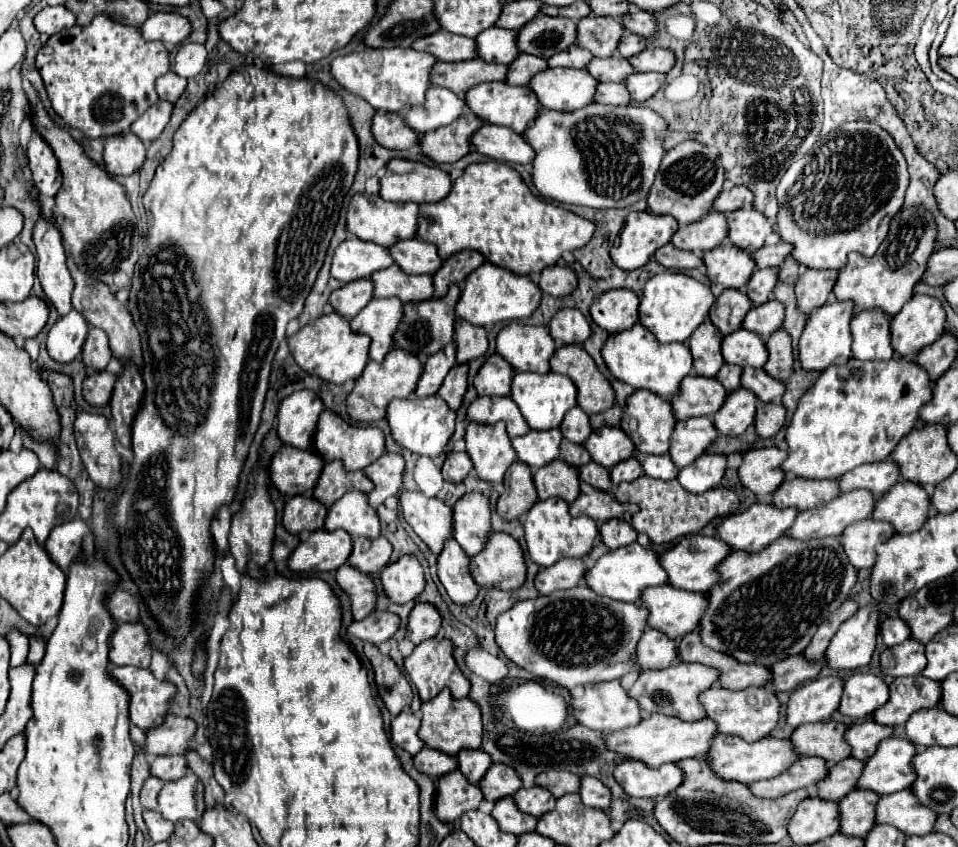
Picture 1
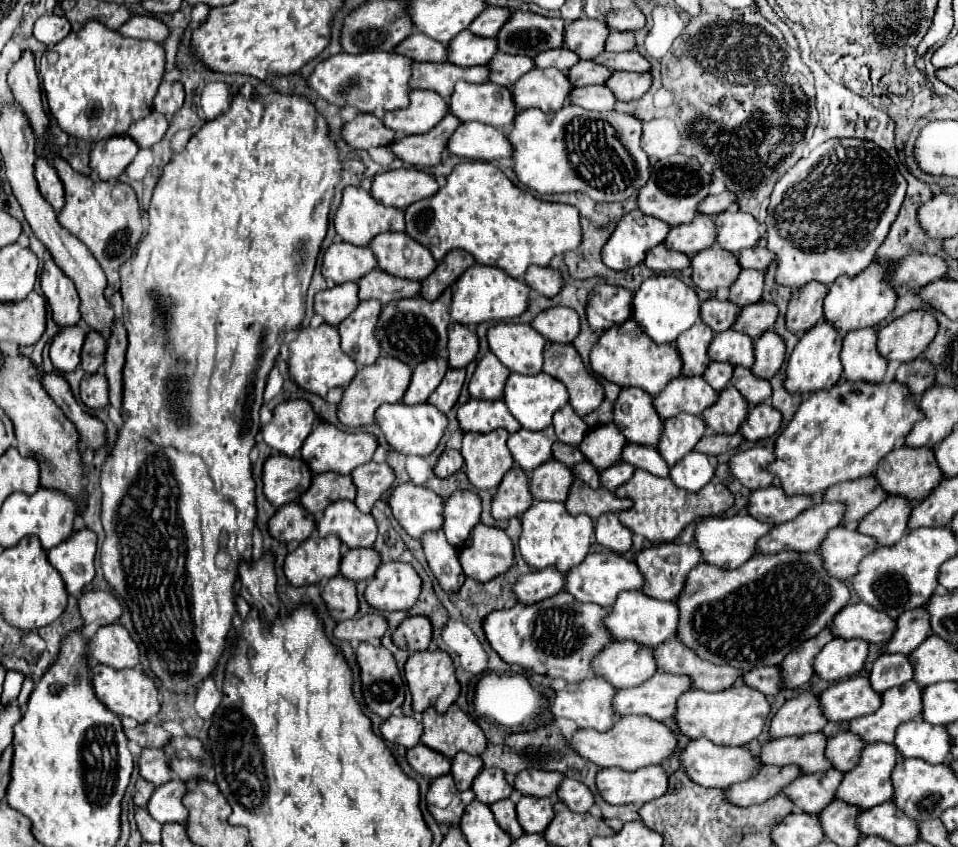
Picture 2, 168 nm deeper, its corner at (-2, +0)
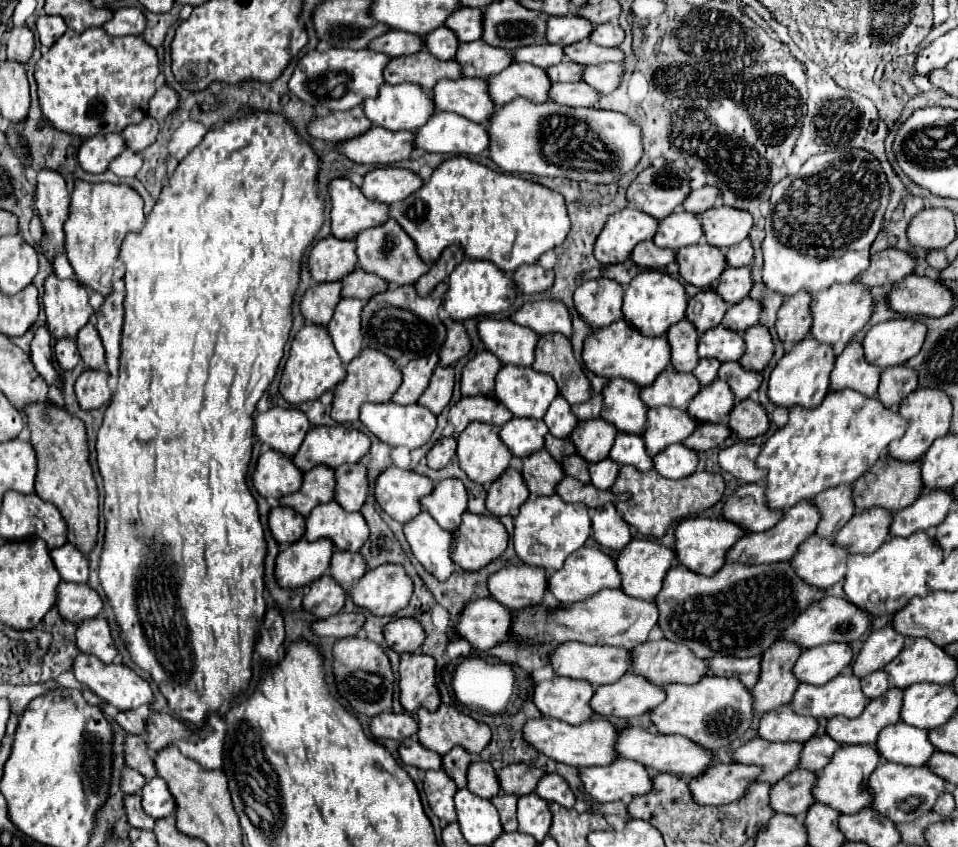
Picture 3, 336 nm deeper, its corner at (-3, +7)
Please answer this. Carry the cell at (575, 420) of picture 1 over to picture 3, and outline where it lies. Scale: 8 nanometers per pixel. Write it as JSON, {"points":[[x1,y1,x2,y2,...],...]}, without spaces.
{"points":[[556,396,544,414,544,422,552,436,568,438,574,430,574,424,578,424,578,418,572,414,570,404,566,404,566,400,562,396]]}

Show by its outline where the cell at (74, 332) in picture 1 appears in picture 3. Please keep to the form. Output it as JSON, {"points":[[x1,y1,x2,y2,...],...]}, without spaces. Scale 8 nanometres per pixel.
{"points":[[72,338,70,340,56,340,54,350,56,350,54,356,56,356,62,370,72,370,80,362,78,348,76,348,76,342]]}

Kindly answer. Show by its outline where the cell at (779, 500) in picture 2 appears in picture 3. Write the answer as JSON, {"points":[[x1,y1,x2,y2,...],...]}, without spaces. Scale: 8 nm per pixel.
{"points":[[758,484,740,486,726,500,722,508,722,520,740,526,748,534,762,532,774,526,782,518,782,512,770,512,770,508,762,504,762,492,764,488]]}

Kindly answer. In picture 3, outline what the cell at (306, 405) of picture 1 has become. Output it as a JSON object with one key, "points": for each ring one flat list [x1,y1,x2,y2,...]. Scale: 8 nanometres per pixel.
{"points":[[274,406,254,418,254,434,258,436,258,440,288,458,298,452,308,430,308,418,296,408]]}

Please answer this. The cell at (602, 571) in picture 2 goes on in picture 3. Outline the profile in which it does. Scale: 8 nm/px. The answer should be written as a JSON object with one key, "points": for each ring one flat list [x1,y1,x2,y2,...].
{"points":[[582,546,576,552,572,552,566,558,564,566,548,576,548,590,562,604,574,600,586,600,604,588,618,588,618,584,620,580,618,580,618,570,614,568,614,560,608,554,604,554,600,548,588,548,588,546]]}

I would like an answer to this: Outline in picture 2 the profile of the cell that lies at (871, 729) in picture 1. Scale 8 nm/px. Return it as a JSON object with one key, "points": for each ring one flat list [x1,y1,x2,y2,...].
{"points":[[841,731,827,743,827,759,839,771,851,771,861,759,861,751,867,743,853,731]]}

